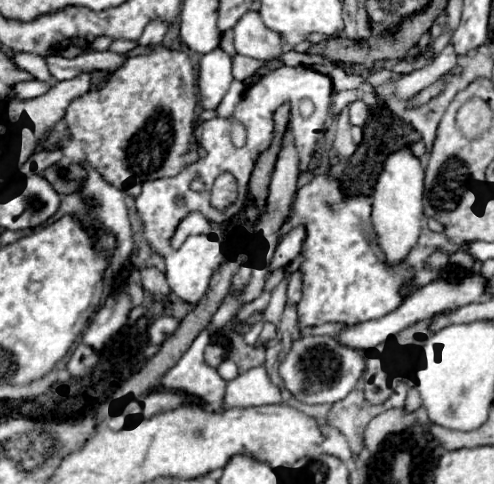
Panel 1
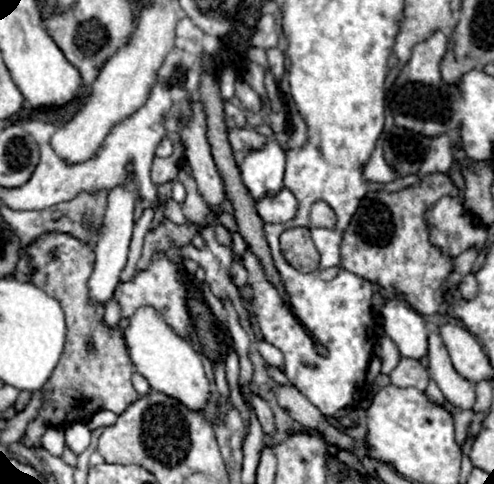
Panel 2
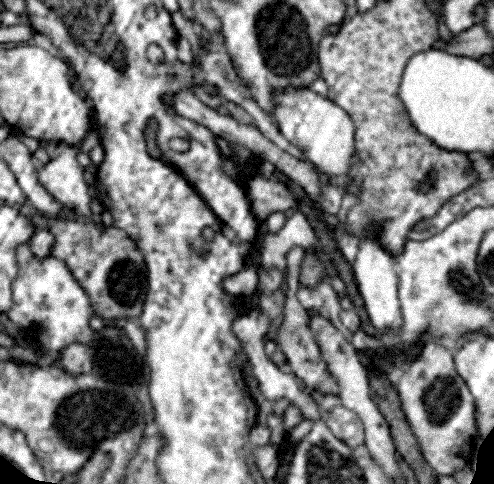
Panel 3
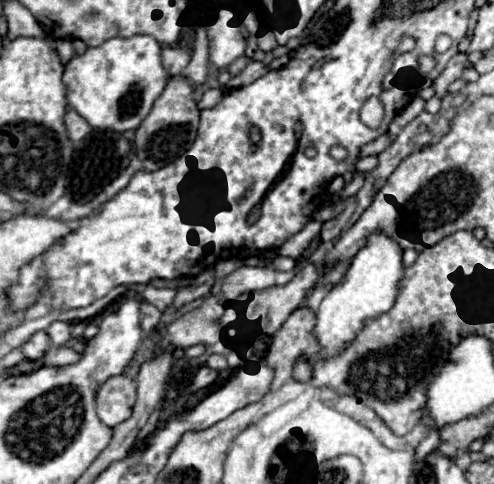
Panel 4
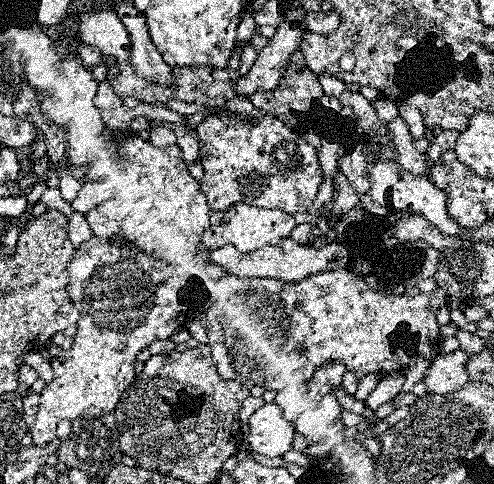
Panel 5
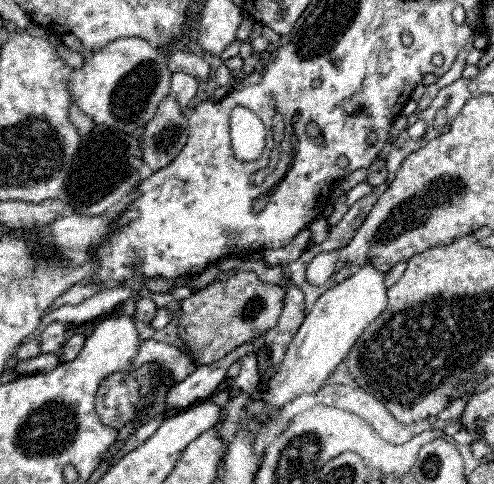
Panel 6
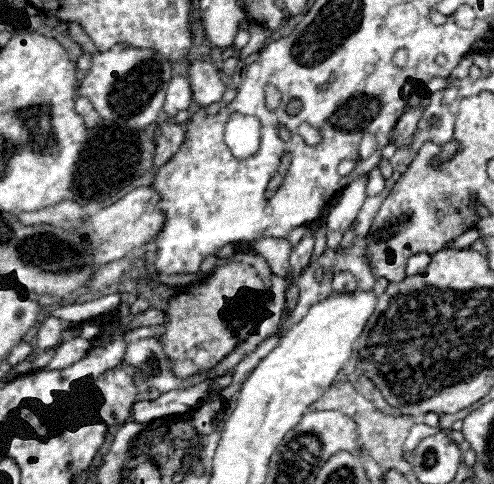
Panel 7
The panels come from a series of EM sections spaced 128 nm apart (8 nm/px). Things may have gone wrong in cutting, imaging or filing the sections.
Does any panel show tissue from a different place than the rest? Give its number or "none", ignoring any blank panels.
5

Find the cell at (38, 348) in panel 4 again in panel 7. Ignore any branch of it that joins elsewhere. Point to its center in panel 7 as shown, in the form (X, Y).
(18, 354)

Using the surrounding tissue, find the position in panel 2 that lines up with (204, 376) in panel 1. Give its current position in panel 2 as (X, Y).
(168, 125)

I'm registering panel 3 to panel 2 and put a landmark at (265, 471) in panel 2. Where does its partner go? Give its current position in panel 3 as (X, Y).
(176, 23)

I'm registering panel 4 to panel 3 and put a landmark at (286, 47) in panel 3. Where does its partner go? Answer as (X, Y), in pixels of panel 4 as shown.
(441, 201)

